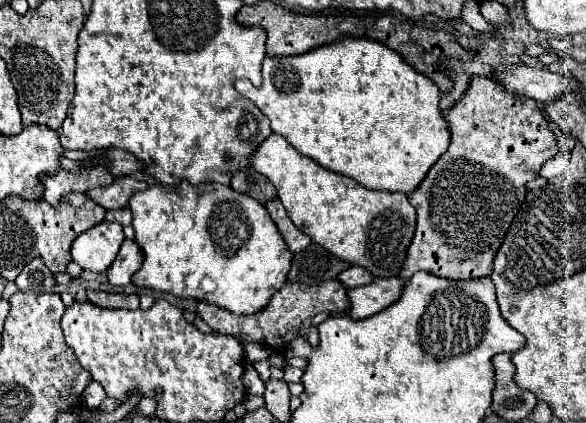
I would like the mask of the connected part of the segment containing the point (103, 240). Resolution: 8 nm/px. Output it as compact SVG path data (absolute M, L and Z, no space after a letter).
M98 223L96 227L78 235L72 243L72 259L88 271L106 271L116 259L124 241L120 223Z

